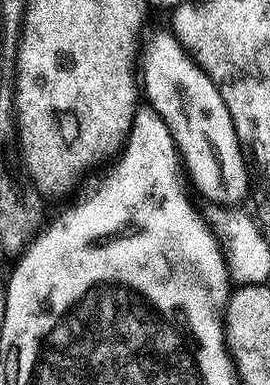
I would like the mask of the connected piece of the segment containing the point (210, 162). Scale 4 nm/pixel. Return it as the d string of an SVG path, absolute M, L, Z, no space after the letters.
M165 33L160 39L160 44L142 59L142 91L148 99L147 106L159 113L162 121L166 122L168 115L172 115L172 107L188 107L188 123L171 123L168 127L172 140L176 143L176 150L186 168L186 175L192 178L194 186L198 187L208 199L213 199L216 205L236 205L244 194L249 194L250 180L248 167L245 163L246 151L242 145L224 145L224 111L226 102L221 103L188 103L188 83L208 83L212 77L196 64L196 60L184 50L176 36Z

